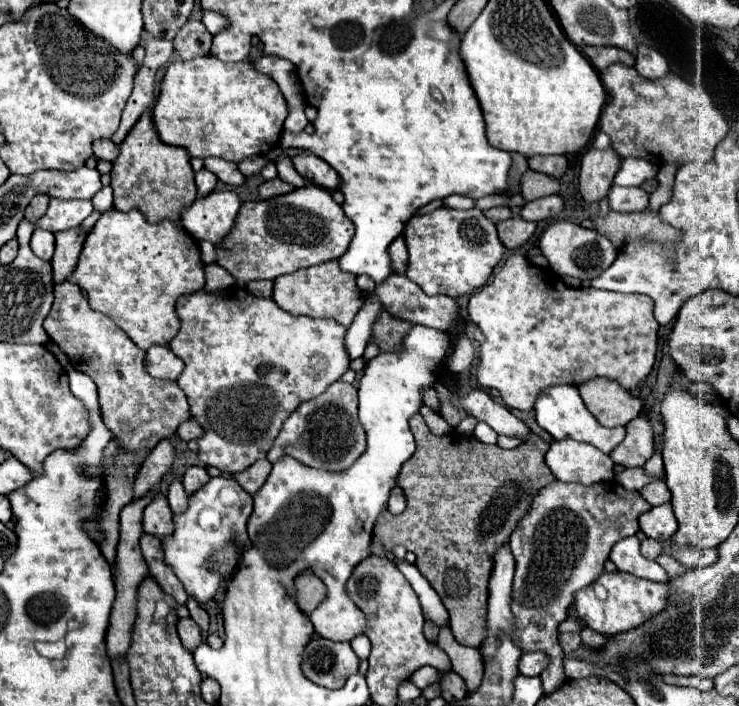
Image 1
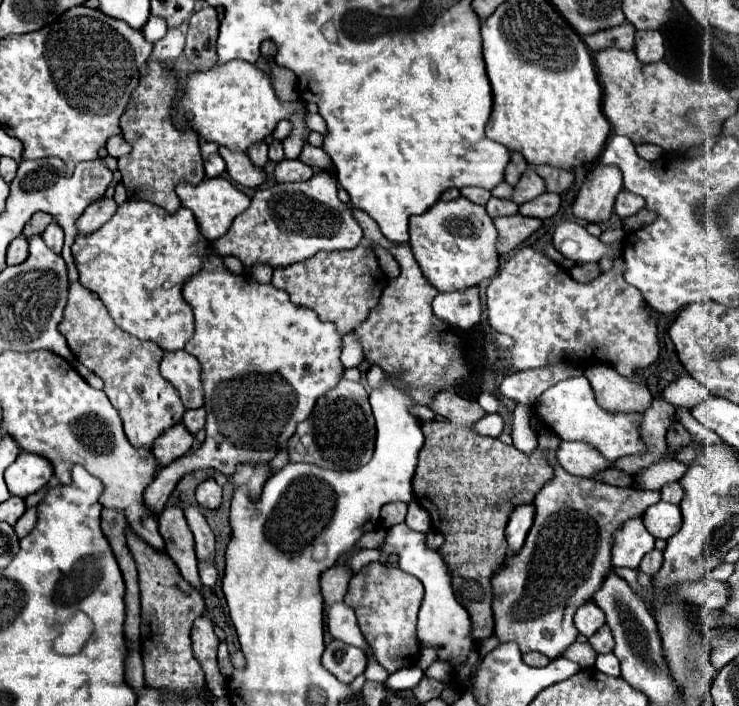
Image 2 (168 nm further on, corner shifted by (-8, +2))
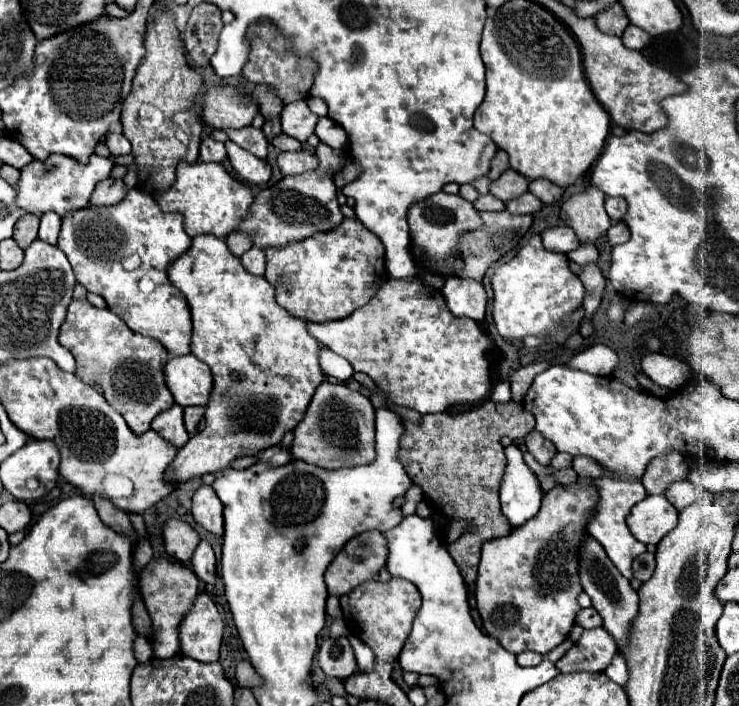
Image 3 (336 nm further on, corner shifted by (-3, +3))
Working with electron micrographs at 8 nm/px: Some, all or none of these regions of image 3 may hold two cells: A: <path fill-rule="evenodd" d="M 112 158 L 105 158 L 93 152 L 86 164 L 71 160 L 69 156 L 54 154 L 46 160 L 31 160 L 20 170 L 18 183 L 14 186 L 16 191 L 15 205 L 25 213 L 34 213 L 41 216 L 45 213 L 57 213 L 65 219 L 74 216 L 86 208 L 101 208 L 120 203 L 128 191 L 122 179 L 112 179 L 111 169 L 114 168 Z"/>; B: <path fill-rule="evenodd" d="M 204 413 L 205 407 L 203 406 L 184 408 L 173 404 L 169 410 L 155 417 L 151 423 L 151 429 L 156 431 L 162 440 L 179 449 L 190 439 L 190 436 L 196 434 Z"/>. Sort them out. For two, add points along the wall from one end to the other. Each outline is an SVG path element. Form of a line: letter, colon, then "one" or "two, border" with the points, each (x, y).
A: two, border (109, 177), (101, 180), (94, 187), (88, 200), (89, 205)
B: two, border (184, 408), (183, 424), (190, 435)

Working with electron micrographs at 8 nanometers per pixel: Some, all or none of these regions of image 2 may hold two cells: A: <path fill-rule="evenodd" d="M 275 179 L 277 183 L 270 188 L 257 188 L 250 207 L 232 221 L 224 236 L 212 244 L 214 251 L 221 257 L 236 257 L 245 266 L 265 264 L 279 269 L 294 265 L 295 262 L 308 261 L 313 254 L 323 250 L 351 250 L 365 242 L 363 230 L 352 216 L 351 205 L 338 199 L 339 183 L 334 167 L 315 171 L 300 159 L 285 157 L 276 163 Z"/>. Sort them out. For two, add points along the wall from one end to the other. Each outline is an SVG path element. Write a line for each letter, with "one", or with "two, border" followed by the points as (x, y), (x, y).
A: two, border (315, 171), (307, 179), (277, 183)

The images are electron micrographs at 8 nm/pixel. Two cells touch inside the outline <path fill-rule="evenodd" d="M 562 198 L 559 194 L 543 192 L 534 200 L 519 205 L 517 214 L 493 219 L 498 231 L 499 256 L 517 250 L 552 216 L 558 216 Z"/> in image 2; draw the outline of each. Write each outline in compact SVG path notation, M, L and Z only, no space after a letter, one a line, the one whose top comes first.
M543 192L534 200L519 205L518 213L521 216L538 218L544 222L552 216L558 216L563 196L551 192Z
M519 213L498 217L493 221L498 231L496 249L499 256L517 250L527 238L545 224L538 218L521 216Z

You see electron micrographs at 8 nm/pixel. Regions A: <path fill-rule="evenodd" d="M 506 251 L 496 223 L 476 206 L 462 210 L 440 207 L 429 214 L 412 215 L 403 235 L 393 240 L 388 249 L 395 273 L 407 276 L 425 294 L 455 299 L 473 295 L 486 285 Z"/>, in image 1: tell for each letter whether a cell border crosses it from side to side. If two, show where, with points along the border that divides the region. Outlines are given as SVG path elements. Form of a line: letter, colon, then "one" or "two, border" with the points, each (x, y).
A: two, border (403, 235), (408, 254), (405, 274)

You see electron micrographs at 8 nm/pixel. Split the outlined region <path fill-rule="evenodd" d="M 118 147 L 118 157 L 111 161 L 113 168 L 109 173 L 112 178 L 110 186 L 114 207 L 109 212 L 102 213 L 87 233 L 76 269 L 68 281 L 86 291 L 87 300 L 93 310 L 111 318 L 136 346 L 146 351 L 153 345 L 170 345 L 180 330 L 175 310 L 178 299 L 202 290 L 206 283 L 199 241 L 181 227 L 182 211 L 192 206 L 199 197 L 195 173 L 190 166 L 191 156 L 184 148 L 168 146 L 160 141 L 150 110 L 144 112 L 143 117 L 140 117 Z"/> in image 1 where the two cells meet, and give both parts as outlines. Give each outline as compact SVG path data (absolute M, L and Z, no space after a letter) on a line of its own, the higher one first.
M150 110L144 112L118 147L118 157L111 161L113 168L109 173L112 178L110 186L113 191L113 208L120 212L139 210L144 219L152 224L169 220L181 225L182 211L199 198L188 152L184 148L168 146L160 141Z
M112 207L109 212L104 212L100 215L94 227L87 233L76 269L74 269L74 273L70 275L68 281L79 286L81 290L85 290L90 307L93 310L97 310L97 312L105 314L108 318L111 318L121 330L124 330L124 332L128 334L132 342L134 342L136 346L139 346L139 348L142 348L142 350L146 351L153 345L169 346L172 339L177 336L180 330L180 322L175 310L178 299L182 296L202 290L206 283L205 265L201 260L199 251L199 241L196 241L193 236L190 236L181 225L169 222L169 220L163 220L163 222L152 224L144 219L144 215L142 215L139 210L135 209L129 212L120 212L120 210L116 210Z

